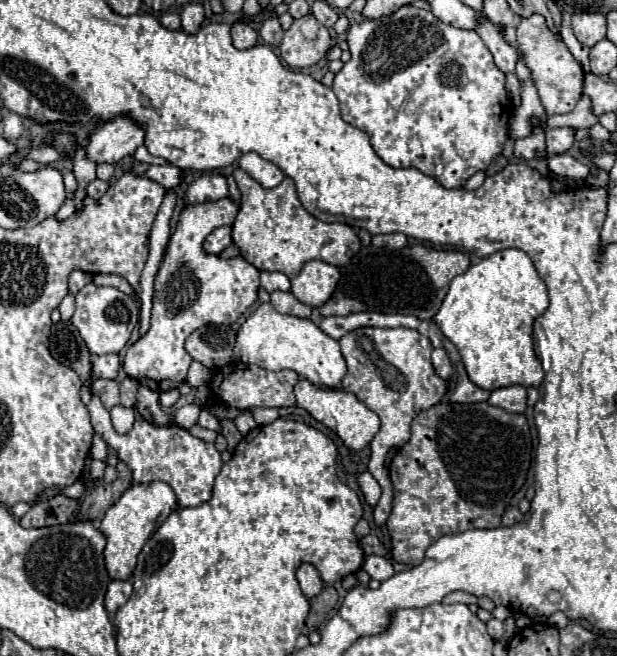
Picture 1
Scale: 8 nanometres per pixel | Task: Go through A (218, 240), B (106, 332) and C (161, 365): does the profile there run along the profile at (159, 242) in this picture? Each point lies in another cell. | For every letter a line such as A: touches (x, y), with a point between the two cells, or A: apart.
A: apart
B: touches (139, 314)
C: touches (153, 289)

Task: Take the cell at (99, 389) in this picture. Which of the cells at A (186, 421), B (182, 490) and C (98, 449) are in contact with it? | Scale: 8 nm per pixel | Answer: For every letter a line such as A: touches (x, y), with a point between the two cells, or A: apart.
A: apart
B: touches (101, 402)
C: apart

